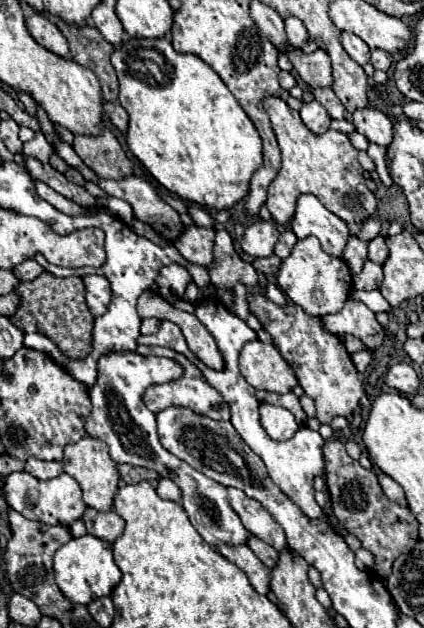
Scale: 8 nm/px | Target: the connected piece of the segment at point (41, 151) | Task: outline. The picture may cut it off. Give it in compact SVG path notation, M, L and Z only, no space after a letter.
M37 131L35 137L33 137L29 143L23 143L23 155L33 155L33 157L37 157L41 163L47 163L51 153L53 153L53 149L51 149L51 145L45 141L45 137L43 137L41 131Z

